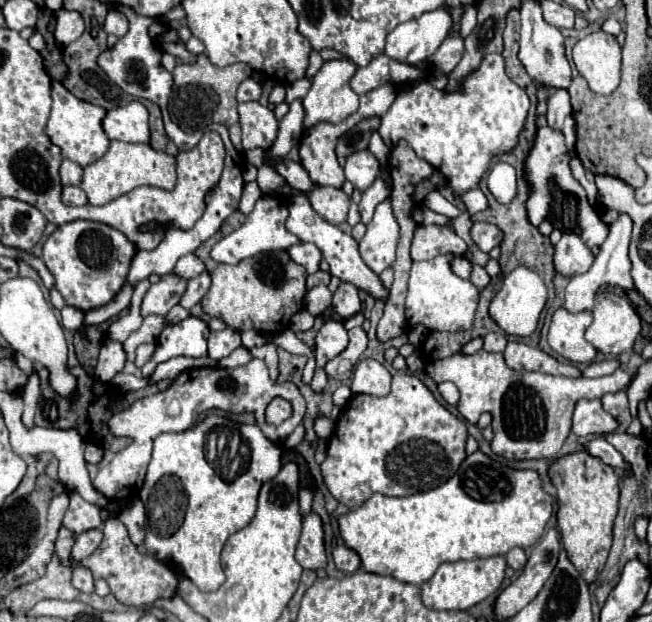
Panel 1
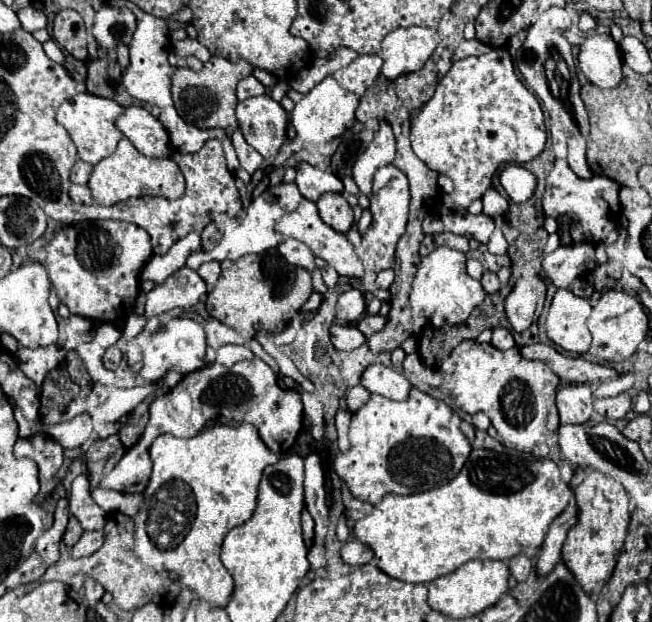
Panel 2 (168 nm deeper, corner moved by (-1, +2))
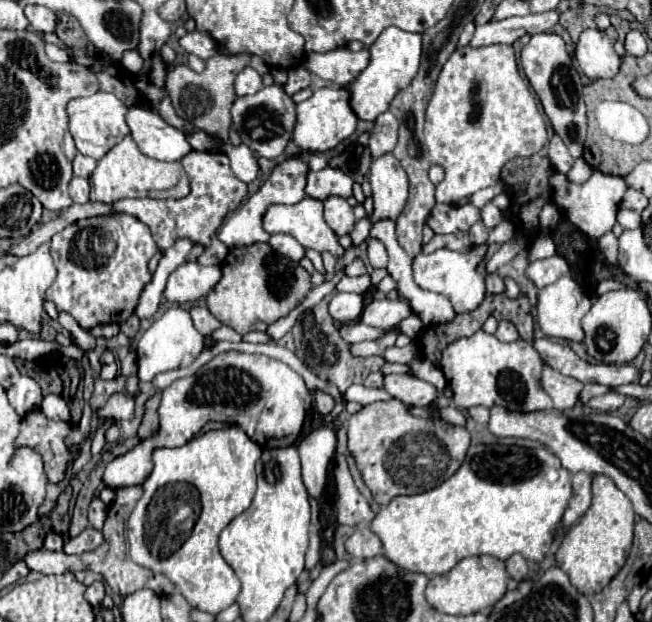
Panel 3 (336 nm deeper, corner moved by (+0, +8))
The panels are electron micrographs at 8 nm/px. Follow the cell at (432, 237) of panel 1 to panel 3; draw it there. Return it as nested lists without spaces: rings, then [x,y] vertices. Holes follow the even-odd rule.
[[[468,232],[436,234],[426,246],[422,246],[422,252],[430,254],[436,248],[450,248],[450,250],[456,250],[456,252],[468,252],[468,250],[472,250],[472,244],[470,244],[470,238],[468,238]]]

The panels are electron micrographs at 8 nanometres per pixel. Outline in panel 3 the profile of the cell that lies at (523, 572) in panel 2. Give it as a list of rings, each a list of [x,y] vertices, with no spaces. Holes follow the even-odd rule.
[[[512,554],[506,560],[506,570],[516,582],[522,582],[524,576],[528,574],[528,560],[524,556],[520,556],[520,554]]]

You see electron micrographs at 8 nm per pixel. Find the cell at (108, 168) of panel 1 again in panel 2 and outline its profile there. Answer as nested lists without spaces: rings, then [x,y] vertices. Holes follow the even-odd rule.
[[[121,138],[117,150],[93,166],[87,186],[91,188],[93,202],[107,206],[131,196],[179,198],[185,192],[185,178],[173,158],[149,158],[141,154],[127,138]]]

